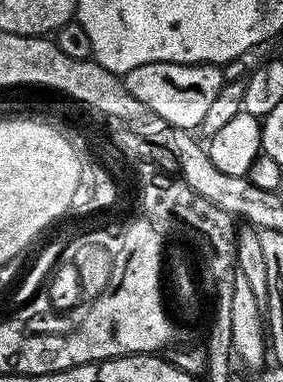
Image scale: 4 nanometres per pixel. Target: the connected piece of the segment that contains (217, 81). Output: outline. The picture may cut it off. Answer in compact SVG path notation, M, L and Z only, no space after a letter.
M152 62L128 70L124 81L129 94L166 122L170 128L183 130L201 129L204 114L212 106L216 94L220 94L222 70L216 64L173 64L172 62Z

